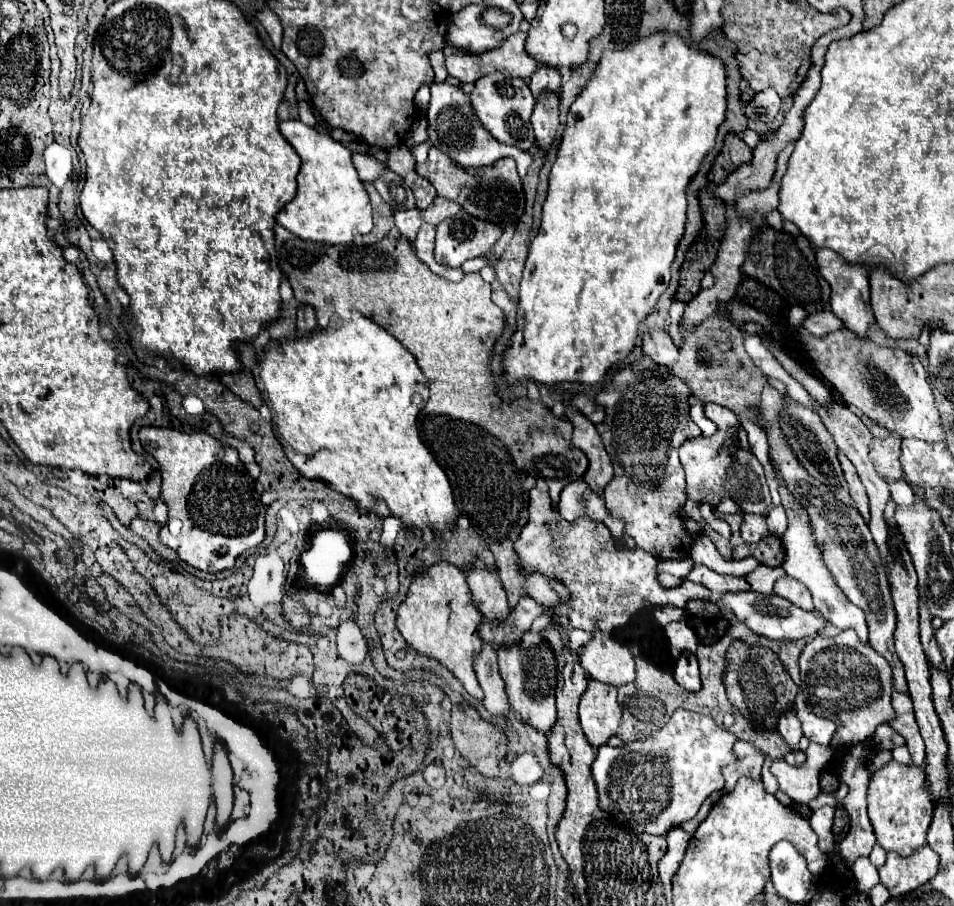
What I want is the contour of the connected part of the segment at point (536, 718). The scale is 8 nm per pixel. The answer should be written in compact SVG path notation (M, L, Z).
M528 632L522 640L512 648L498 650L498 666L500 676L506 684L506 694L510 706L518 712L520 720L542 734L548 734L556 724L556 704L554 704L554 688L556 688L556 660L548 644L542 640L538 632Z

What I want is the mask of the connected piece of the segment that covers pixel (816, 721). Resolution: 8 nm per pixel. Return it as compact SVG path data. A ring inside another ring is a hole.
M796 698L794 702L796 706L796 716L800 716L800 724L802 724L802 734L810 740L810 742L816 742L816 744L822 744L822 746L828 746L834 732L836 732L836 724L832 720L826 720L826 718L818 718L812 708L802 700L802 698Z

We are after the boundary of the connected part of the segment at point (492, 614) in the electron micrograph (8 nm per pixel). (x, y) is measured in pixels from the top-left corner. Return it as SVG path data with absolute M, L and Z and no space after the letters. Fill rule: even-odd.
M476 562L466 572L466 582L472 590L472 600L488 622L504 622L510 614L506 592L498 574L490 574L482 562Z

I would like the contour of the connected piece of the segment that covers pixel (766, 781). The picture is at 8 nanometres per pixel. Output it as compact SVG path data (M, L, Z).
M768 758L768 760L764 762L764 770L762 770L762 784L764 784L764 788L766 788L768 794L774 794L774 792L778 790L778 782L776 782L776 778L770 774L770 770L768 770L770 764L772 764L772 760Z

